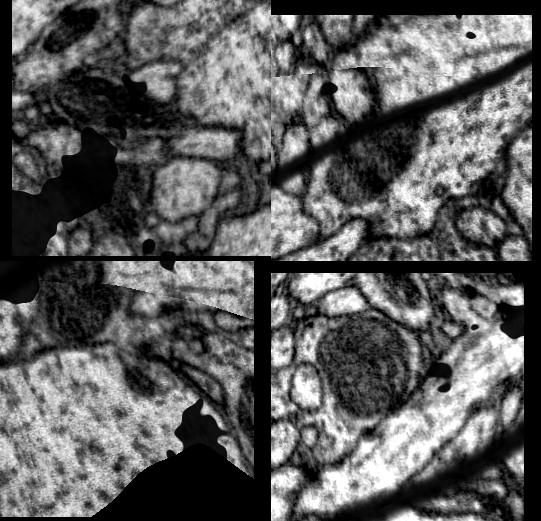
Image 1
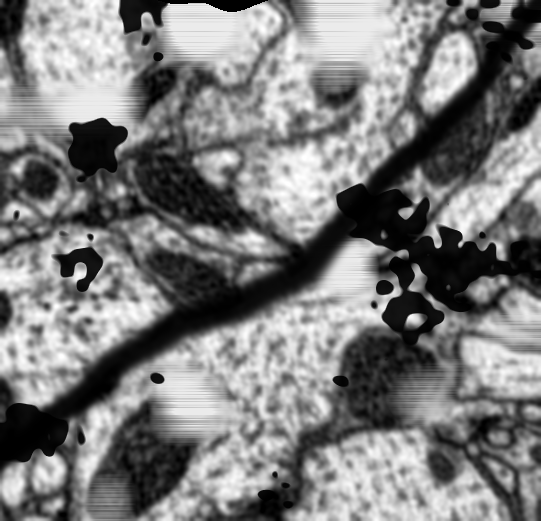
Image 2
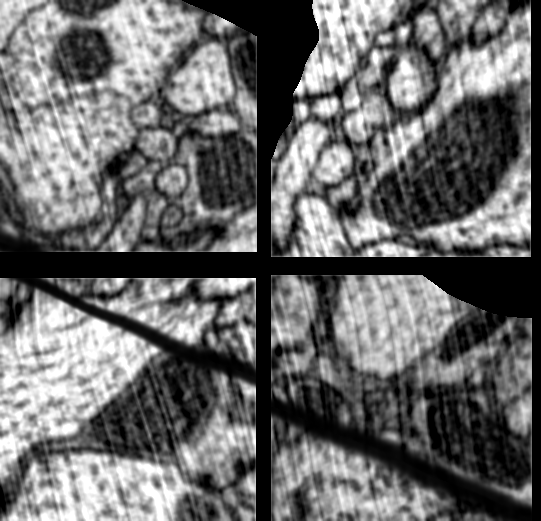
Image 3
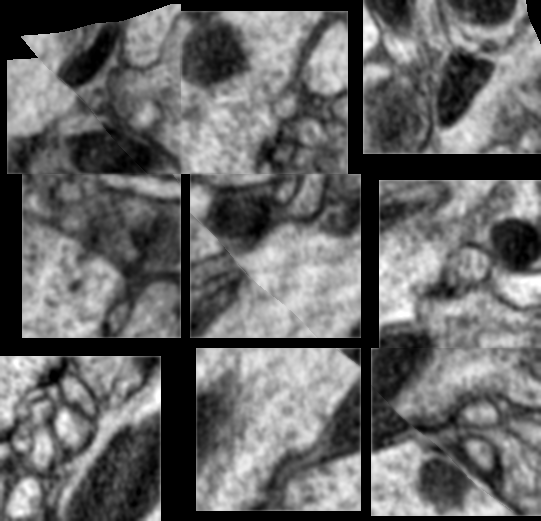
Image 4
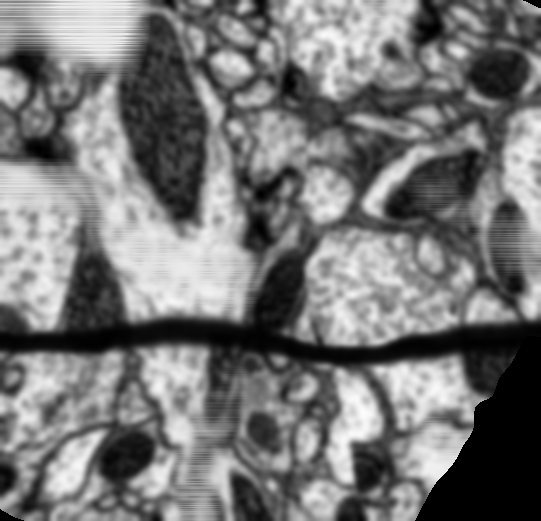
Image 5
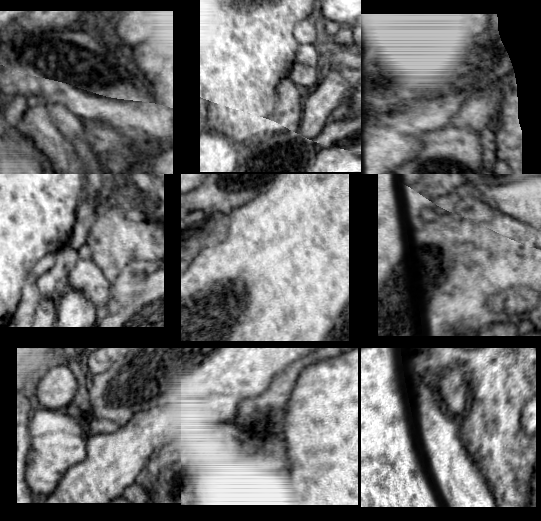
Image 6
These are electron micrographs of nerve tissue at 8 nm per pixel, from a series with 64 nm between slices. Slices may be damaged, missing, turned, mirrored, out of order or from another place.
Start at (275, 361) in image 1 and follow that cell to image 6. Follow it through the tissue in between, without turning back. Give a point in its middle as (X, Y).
(354, 66)

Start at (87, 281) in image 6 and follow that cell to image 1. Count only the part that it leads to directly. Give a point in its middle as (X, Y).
(313, 39)

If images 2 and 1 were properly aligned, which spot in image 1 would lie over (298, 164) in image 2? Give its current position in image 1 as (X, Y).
(225, 54)

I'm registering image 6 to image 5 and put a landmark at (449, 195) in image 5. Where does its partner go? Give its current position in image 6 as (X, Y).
(69, 48)

